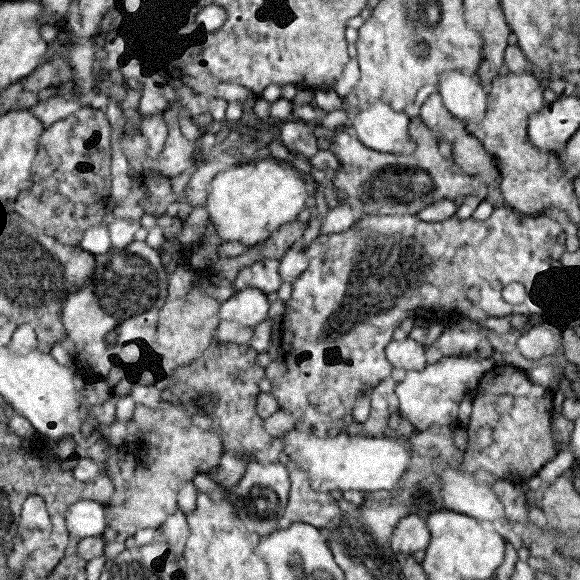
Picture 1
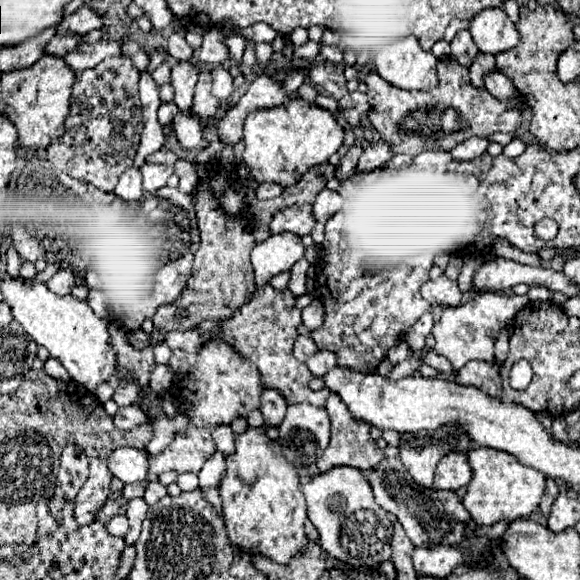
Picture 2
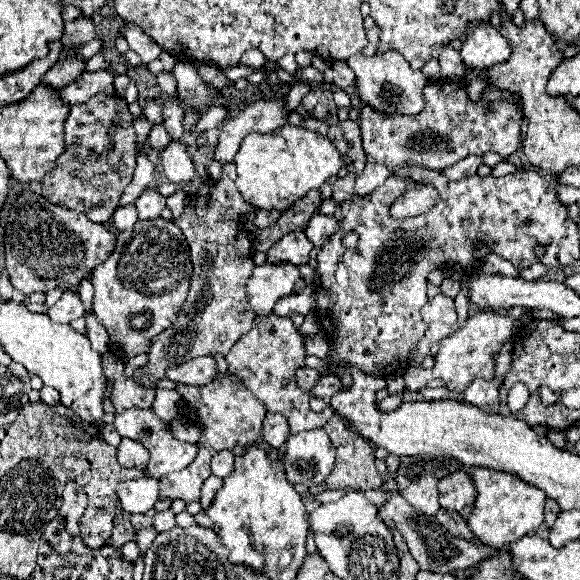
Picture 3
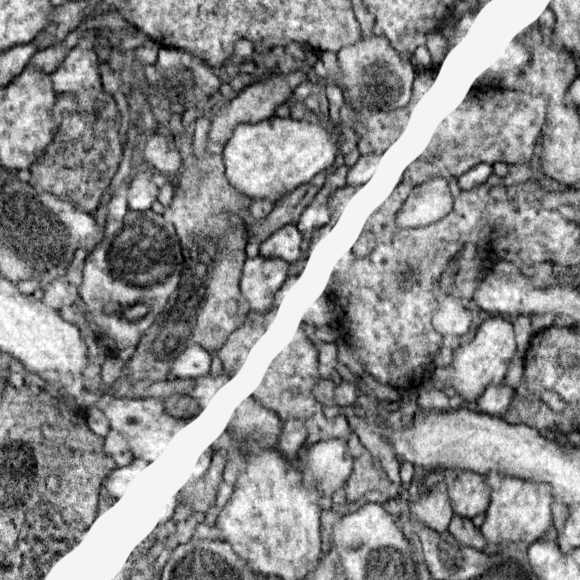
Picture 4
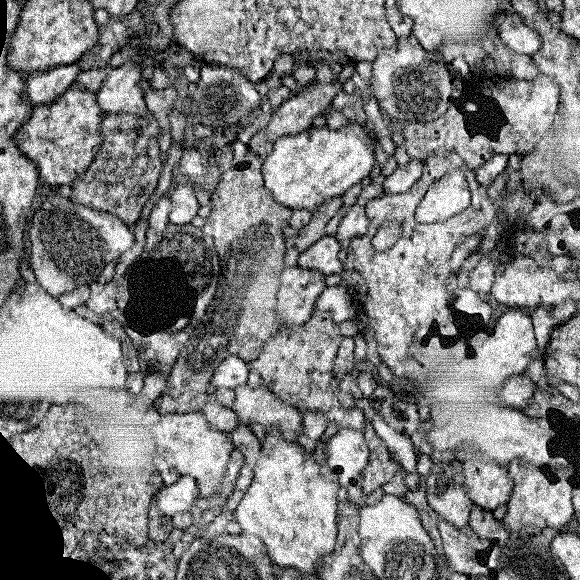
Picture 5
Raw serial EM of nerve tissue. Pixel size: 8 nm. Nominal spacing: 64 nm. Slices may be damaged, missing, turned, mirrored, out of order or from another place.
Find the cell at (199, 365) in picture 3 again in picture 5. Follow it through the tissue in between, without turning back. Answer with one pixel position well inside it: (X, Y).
(232, 372)

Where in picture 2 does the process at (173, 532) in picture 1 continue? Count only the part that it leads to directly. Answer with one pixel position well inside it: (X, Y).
(209, 476)

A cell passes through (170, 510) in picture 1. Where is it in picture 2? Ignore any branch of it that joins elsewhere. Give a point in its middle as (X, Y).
(220, 385)

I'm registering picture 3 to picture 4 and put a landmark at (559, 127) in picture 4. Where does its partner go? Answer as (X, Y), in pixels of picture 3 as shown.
(544, 115)

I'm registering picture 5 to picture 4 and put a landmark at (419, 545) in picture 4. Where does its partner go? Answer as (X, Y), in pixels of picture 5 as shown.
(437, 538)

